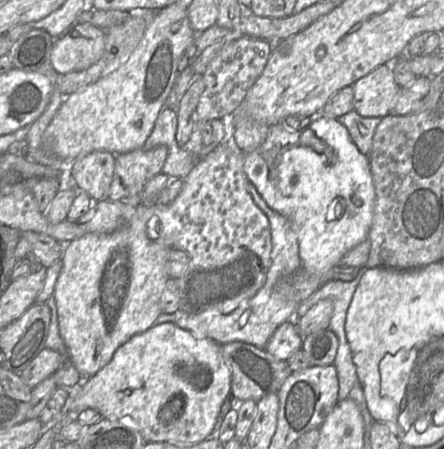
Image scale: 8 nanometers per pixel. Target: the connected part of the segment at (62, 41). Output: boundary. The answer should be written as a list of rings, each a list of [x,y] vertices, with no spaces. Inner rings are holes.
[[[75,23],[56,38],[51,65],[59,75],[85,70],[102,57],[104,47],[103,29],[88,23]]]

